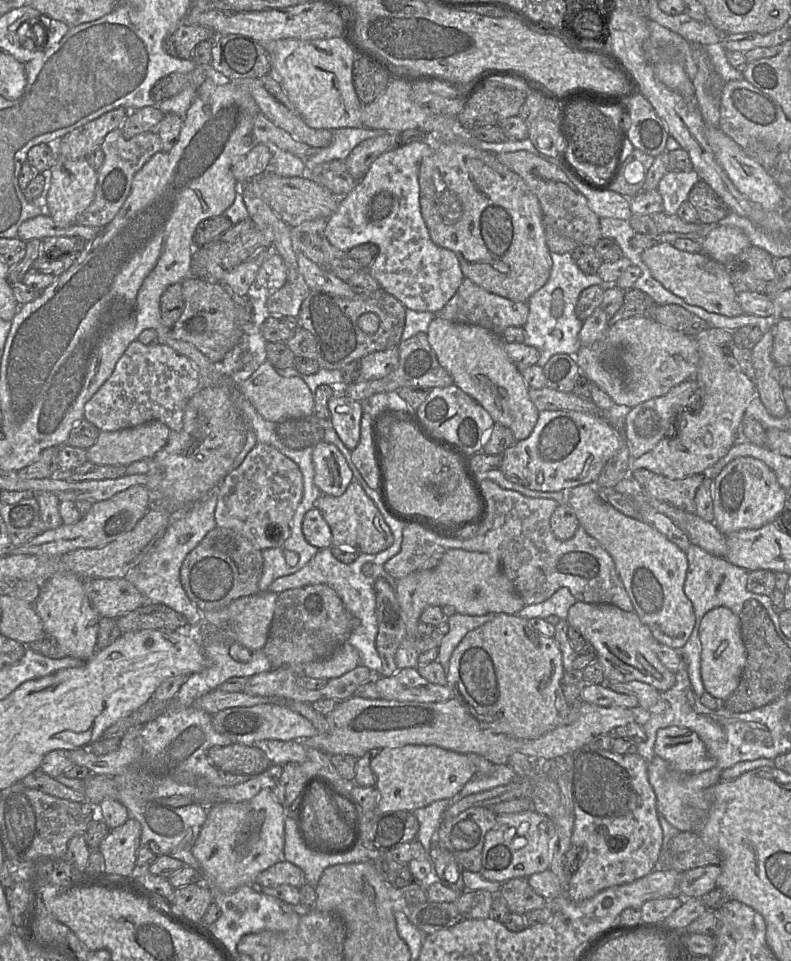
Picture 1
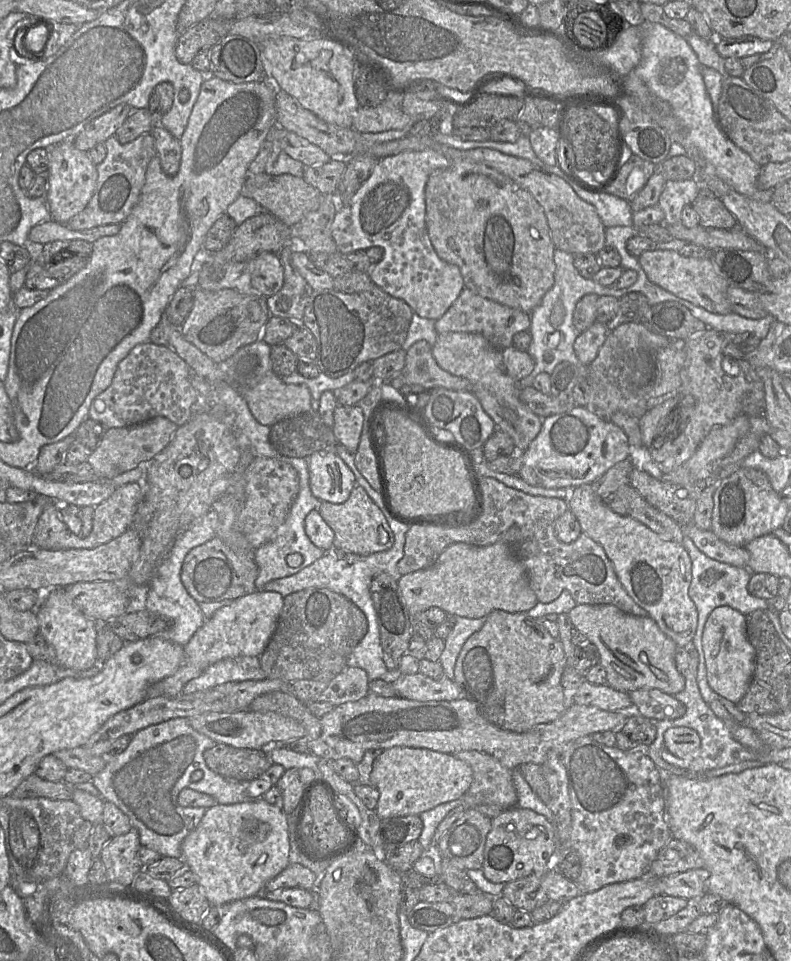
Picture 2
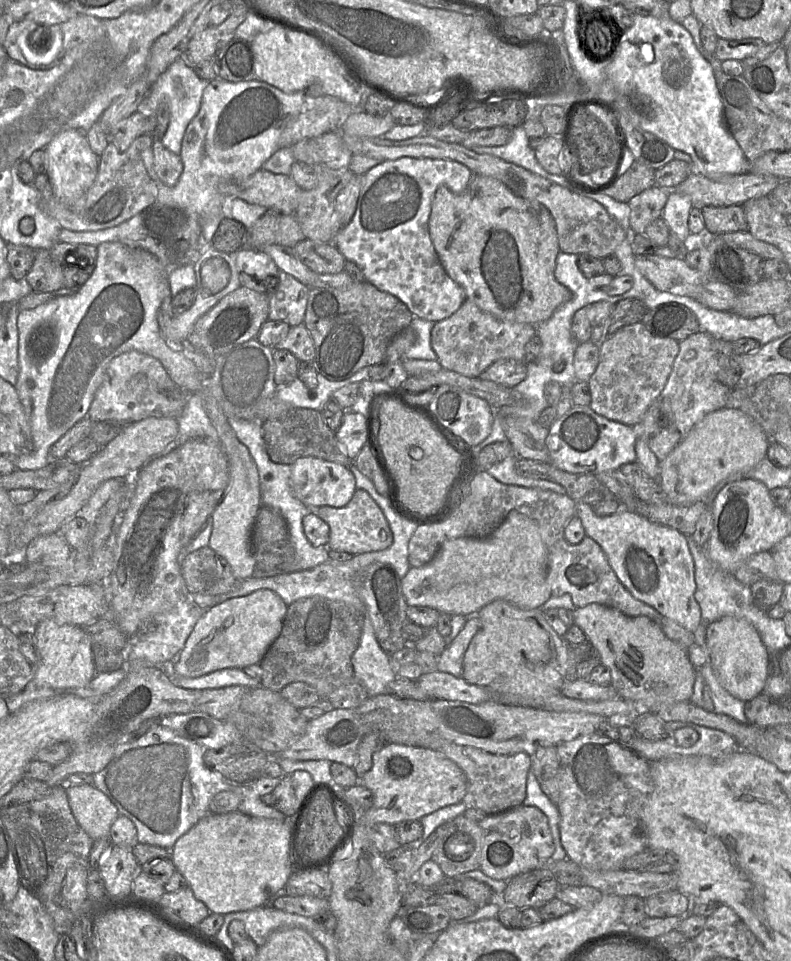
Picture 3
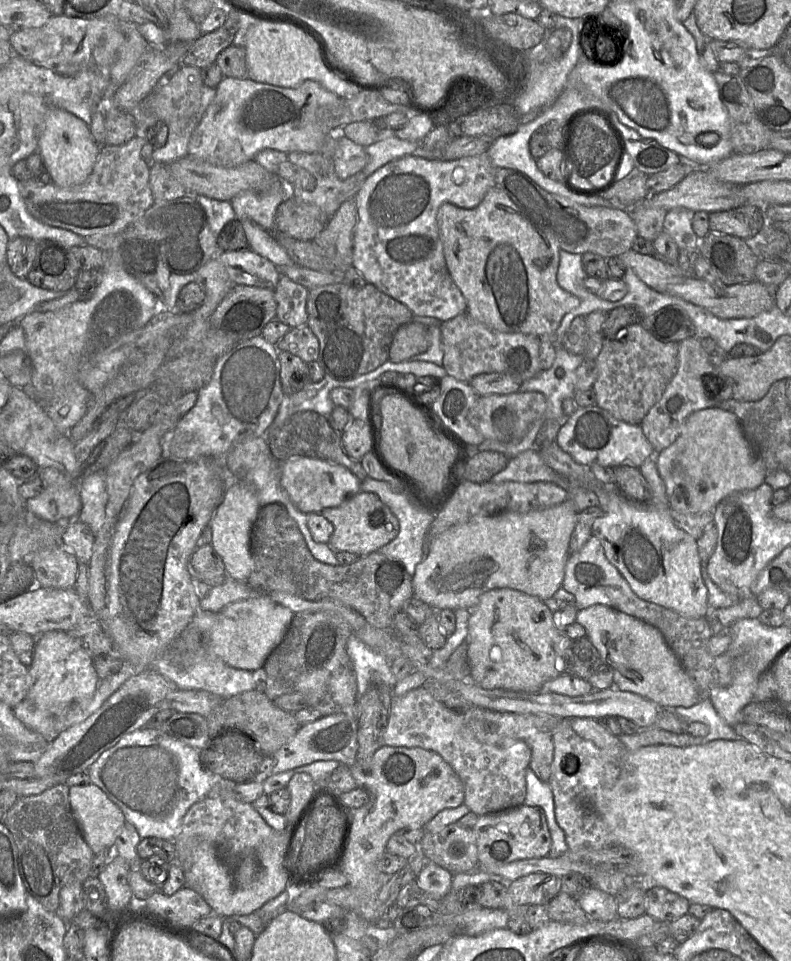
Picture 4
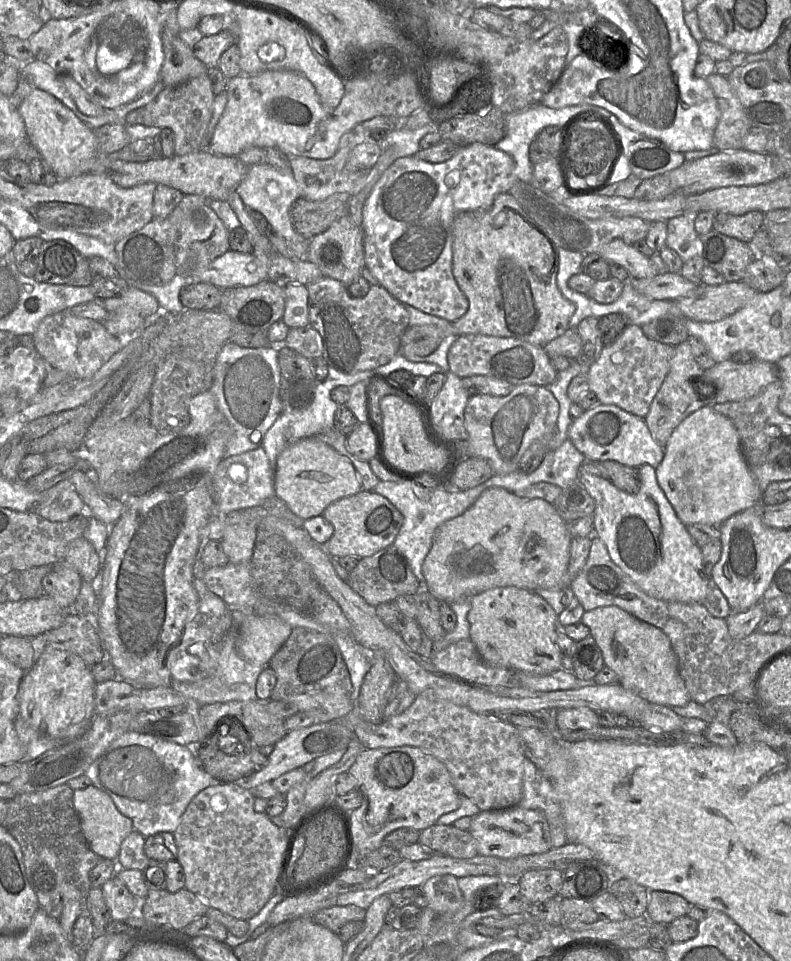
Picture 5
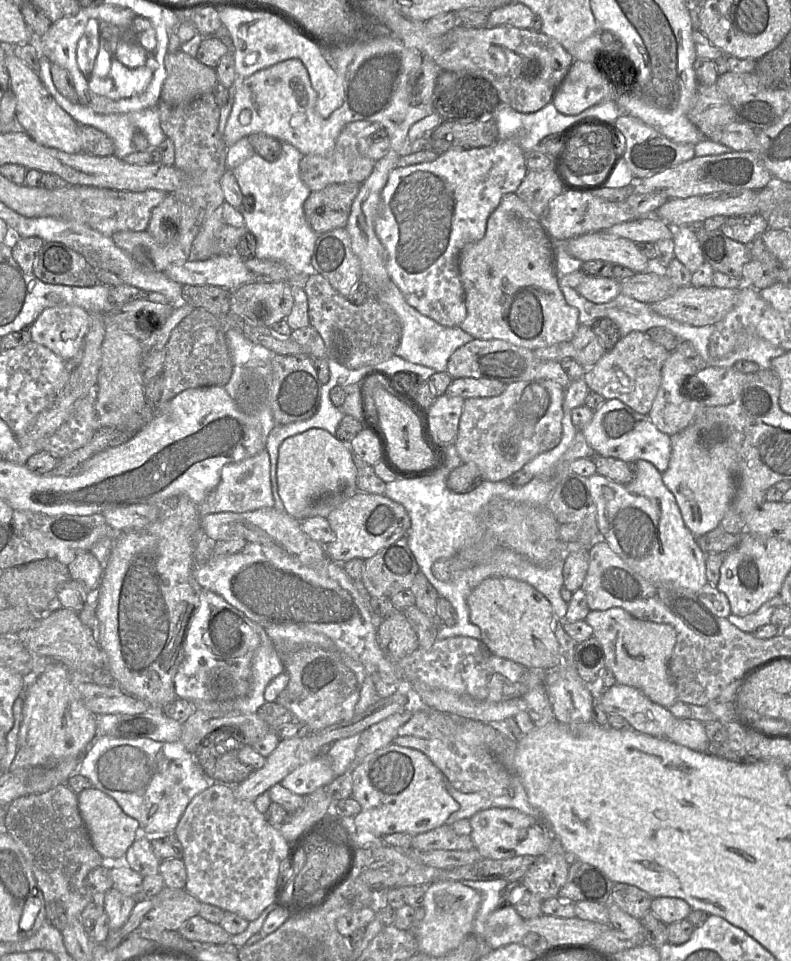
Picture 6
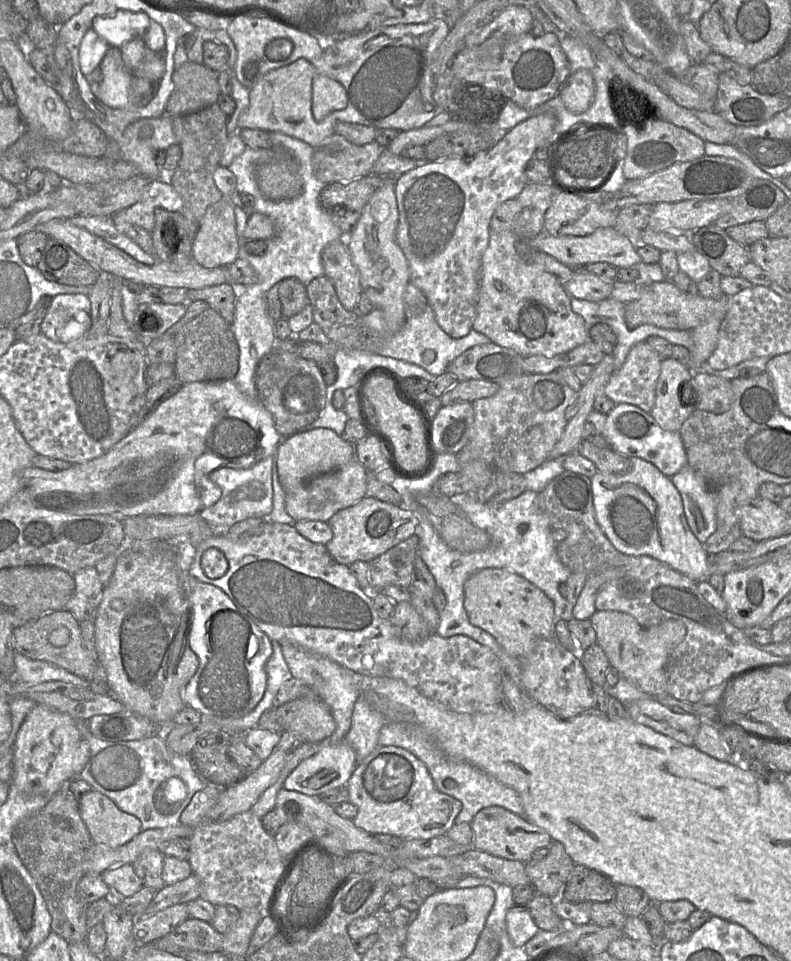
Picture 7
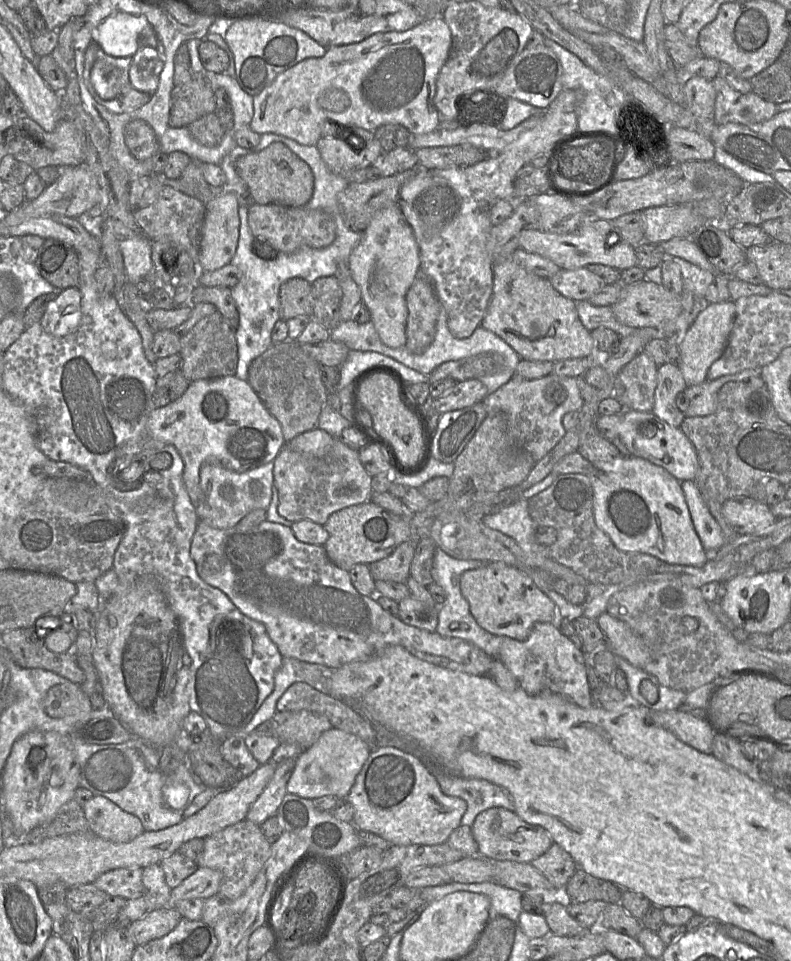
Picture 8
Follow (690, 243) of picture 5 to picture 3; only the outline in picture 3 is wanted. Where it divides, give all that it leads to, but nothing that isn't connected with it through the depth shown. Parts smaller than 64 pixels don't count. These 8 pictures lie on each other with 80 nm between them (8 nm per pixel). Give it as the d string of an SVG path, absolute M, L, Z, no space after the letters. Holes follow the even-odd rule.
M671 190L661 217L668 225L670 232L682 242L695 244L695 236L688 228L688 218L692 207L693 203L688 195Z

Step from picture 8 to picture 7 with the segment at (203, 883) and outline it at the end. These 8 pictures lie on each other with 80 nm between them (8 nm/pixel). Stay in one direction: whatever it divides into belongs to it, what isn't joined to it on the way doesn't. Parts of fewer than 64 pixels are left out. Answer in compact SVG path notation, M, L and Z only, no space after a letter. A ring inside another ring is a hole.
M190 875L187 879L173 885L164 886L141 913L132 916L132 922L136 923L147 918L167 907L188 903L200 898L201 882L195 875Z

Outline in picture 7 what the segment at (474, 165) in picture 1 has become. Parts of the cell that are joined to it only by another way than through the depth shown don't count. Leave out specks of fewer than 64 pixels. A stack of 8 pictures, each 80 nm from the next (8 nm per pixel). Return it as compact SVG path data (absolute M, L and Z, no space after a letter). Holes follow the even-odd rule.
M513 198L501 203L491 218L489 229L489 244L482 256L478 301L472 329L487 336L491 342L499 346L512 349L523 357L543 355L550 358L559 354L567 354L575 347L585 343L588 339L590 339L589 327L586 325L584 319L572 310L569 294L565 290L563 284L554 275L547 272L541 264L535 262L535 251L538 250L531 246L530 241L516 238L516 216L519 211L520 202L517 198Z

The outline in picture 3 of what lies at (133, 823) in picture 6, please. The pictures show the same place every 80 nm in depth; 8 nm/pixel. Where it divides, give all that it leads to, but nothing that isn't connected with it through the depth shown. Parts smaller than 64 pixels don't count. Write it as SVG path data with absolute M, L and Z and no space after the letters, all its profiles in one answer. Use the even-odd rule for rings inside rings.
M72 785L66 788L69 805L79 826L95 841L109 838L112 824L119 816L119 811L110 799L93 785Z

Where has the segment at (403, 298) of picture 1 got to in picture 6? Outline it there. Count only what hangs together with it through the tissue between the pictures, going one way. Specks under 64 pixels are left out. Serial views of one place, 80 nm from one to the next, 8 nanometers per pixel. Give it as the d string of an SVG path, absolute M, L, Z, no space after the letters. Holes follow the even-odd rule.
M515 137L486 147L449 150L434 161L396 166L390 171L381 193L381 210L375 221L375 232L386 251L390 280L410 306L442 326L460 326L467 315L459 272L460 252L467 244L484 237L489 216L504 195L516 192L527 171L526 154Z

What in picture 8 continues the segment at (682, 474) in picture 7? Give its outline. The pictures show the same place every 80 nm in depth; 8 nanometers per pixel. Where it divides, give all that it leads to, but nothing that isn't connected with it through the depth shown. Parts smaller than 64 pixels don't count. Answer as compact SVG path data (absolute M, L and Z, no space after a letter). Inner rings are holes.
M681 481L681 487L691 515L693 526L707 551L708 560L714 559L724 545L725 537L716 519L712 516L696 482Z

